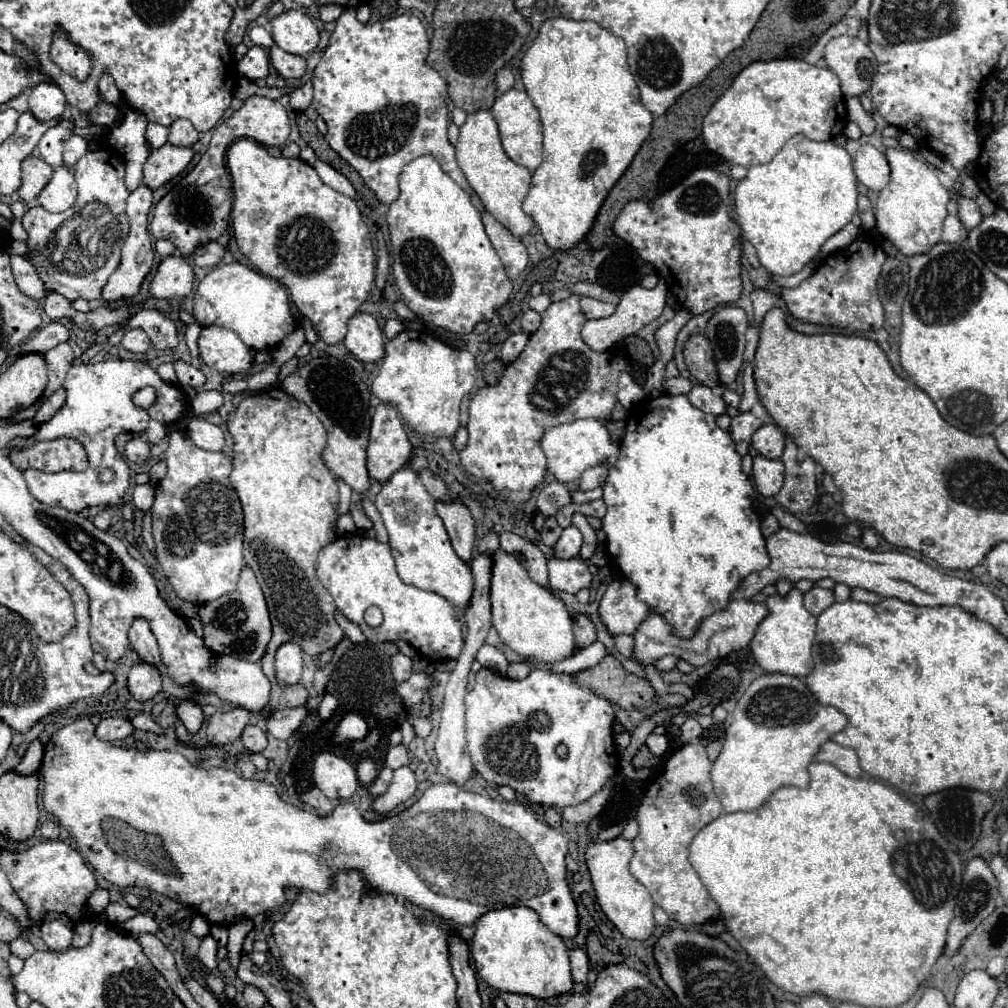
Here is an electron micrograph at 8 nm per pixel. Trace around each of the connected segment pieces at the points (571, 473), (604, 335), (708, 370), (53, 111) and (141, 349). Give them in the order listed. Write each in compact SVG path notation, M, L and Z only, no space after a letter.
M578 419L566 425L550 427L544 431L540 447L548 459L548 471L560 483L574 483L582 475L582 471L586 471L592 465L598 465L602 459L606 459L608 465L614 465L618 455L618 445L610 441L606 427L596 419Z
M660 281L656 289L644 289L644 287L640 287L640 285L634 285L634 287L630 287L630 289L622 295L622 299L620 299L616 311L614 311L610 317L586 321L586 323L582 325L580 335L584 337L584 343L586 343L590 349L604 353L604 351L612 349L614 343L618 343L620 339L624 339L624 337L628 337L628 335L634 335L634 333L636 333L638 329L642 329L646 323L650 323L650 321L654 321L656 317L660 317L660 313L664 311L664 305L666 305L666 285L664 285L664 281Z
M694 335L684 345L684 359L694 383L714 387L720 383L716 361L712 357L712 347L704 335Z
M40 83L32 89L32 95L28 97L30 113L38 121L50 121L62 117L66 109L66 97L58 85L52 83Z
M128 329L124 331L122 345L132 353L146 353L150 347L150 339L142 329Z

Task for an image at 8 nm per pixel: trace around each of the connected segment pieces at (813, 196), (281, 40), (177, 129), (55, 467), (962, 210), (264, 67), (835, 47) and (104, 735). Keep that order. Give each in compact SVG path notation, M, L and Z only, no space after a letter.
M806 135L792 137L782 151L764 165L754 165L748 175L738 181L734 191L734 205L744 237L756 247L762 267L772 275L794 275L802 271L812 257L820 251L822 243L838 233L856 213L858 181L852 171L852 157L844 147L836 147L832 141L812 141Z
M284 11L272 21L274 43L292 55L306 55L318 47L318 29L314 21L300 11Z
M176 119L170 127L168 143L176 147L192 147L194 143L198 143L198 131L188 119Z
M70 437L38 441L28 449L10 449L8 457L20 471L38 469L44 473L58 473L84 471L88 467L88 455L84 445Z
M958 197L958 209L956 209L956 213L958 213L958 217L962 219L962 223L964 223L964 227L968 231L976 229L976 225L980 225L980 221L982 221L982 213L980 213L976 201L972 201L972 199Z
M252 47L248 49L248 53L242 57L242 61L238 63L238 71L242 77L256 81L256 79L264 79L268 75L268 55L264 53L262 47Z
M848 35L832 39L826 45L824 57L814 67L832 69L842 81L846 99L866 93L878 73L878 63L870 47L862 39Z
M108 717L108 719L102 719L96 727L96 735L102 739L102 741L116 741L116 739L126 739L128 735L134 733L134 725L126 719L120 719L120 717Z

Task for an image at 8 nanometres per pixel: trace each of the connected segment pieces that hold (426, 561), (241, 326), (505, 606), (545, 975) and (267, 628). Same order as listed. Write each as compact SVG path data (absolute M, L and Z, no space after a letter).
M402 469L394 473L390 481L382 485L382 491L378 493L374 505L380 511L386 531L390 535L390 547L396 561L398 577L406 585L434 591L454 605L466 607L474 589L470 567L454 553L446 529L436 515L436 501L426 493L420 477L412 469Z
M234 261L214 267L198 285L194 295L194 317L204 325L218 325L232 329L254 351L272 351L288 337L296 325L290 313L288 291L276 279L270 279L254 269Z
M492 551L492 583L490 583L490 603L492 603L492 623L500 639L520 653L530 657L536 665L552 665L556 661L572 657L574 635L572 617L556 593L536 585L526 569L516 561L514 555L504 551Z
M514 905L484 913L476 923L472 937L472 957L478 975L492 989L502 993L532 995L536 999L548 999L572 989L568 947L554 935L530 907Z
M252 569L242 571L236 591L202 605L198 613L204 625L204 637L202 637L204 645L212 649L212 653L216 653L218 657L230 655L230 657L238 657L244 661L260 661L264 657L266 645L272 637L272 625L270 625L270 615L268 615L264 593Z

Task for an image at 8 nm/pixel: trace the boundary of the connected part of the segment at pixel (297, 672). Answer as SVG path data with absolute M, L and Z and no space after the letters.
M284 643L276 651L276 677L282 685L292 685L300 681L302 675L302 649L296 643Z

